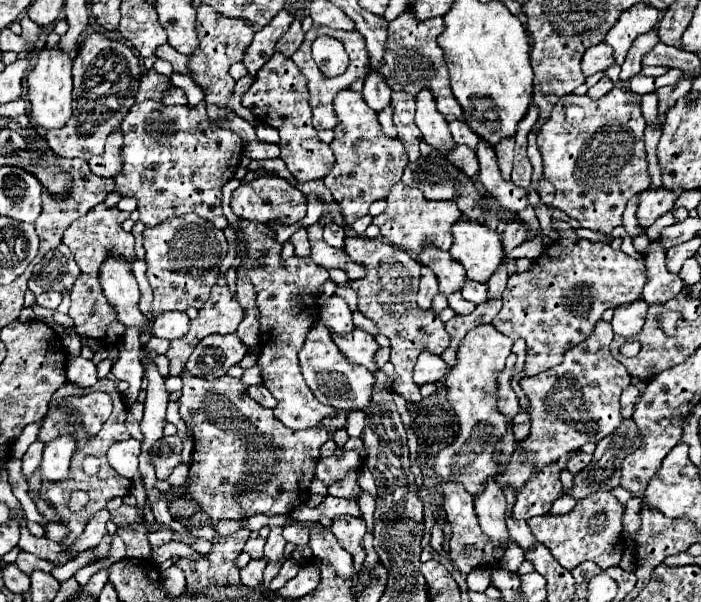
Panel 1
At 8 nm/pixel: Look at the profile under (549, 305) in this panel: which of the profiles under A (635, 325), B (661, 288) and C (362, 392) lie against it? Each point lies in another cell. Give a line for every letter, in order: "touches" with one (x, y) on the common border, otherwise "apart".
A: touches (627, 304)
B: touches (645, 280)
C: apart

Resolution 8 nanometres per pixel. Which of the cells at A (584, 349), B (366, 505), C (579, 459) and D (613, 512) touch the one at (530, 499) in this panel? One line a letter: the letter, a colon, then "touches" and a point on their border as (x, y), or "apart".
A: touches (542, 467)
B: apart
C: touches (568, 460)
D: touches (536, 515)

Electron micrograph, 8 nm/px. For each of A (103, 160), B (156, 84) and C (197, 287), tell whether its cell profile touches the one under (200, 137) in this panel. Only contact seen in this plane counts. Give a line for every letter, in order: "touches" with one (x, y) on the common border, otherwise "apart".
A: touches (120, 153)
B: touches (149, 99)
C: touches (185, 214)

